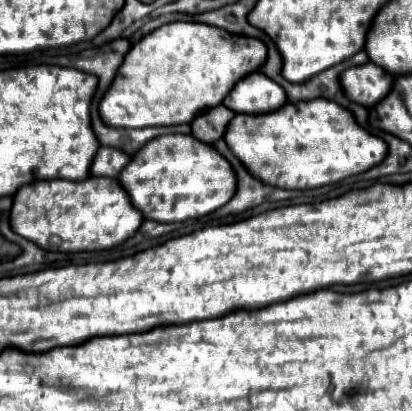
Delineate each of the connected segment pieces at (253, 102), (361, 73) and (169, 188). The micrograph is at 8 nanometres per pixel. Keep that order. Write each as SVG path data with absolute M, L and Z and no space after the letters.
M255 70L235 84L235 88L225 96L223 106L233 112L259 114L281 108L285 102L287 100L283 100L283 88Z
M367 62L363 66L345 70L339 78L339 84L351 102L369 108L389 92L391 80L393 76L389 72L383 72L379 66Z
M169 134L147 142L119 174L119 184L145 220L183 222L221 208L235 194L235 172L211 148L193 136Z

